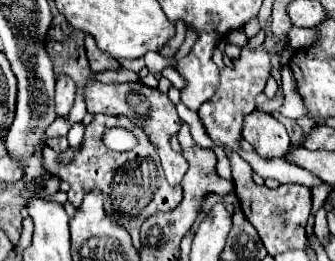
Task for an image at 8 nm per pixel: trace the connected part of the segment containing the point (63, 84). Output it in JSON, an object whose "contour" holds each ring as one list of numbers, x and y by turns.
{"contour":[[61,76,55,86,55,112,59,118,67,118,75,98,75,82,69,76]]}

